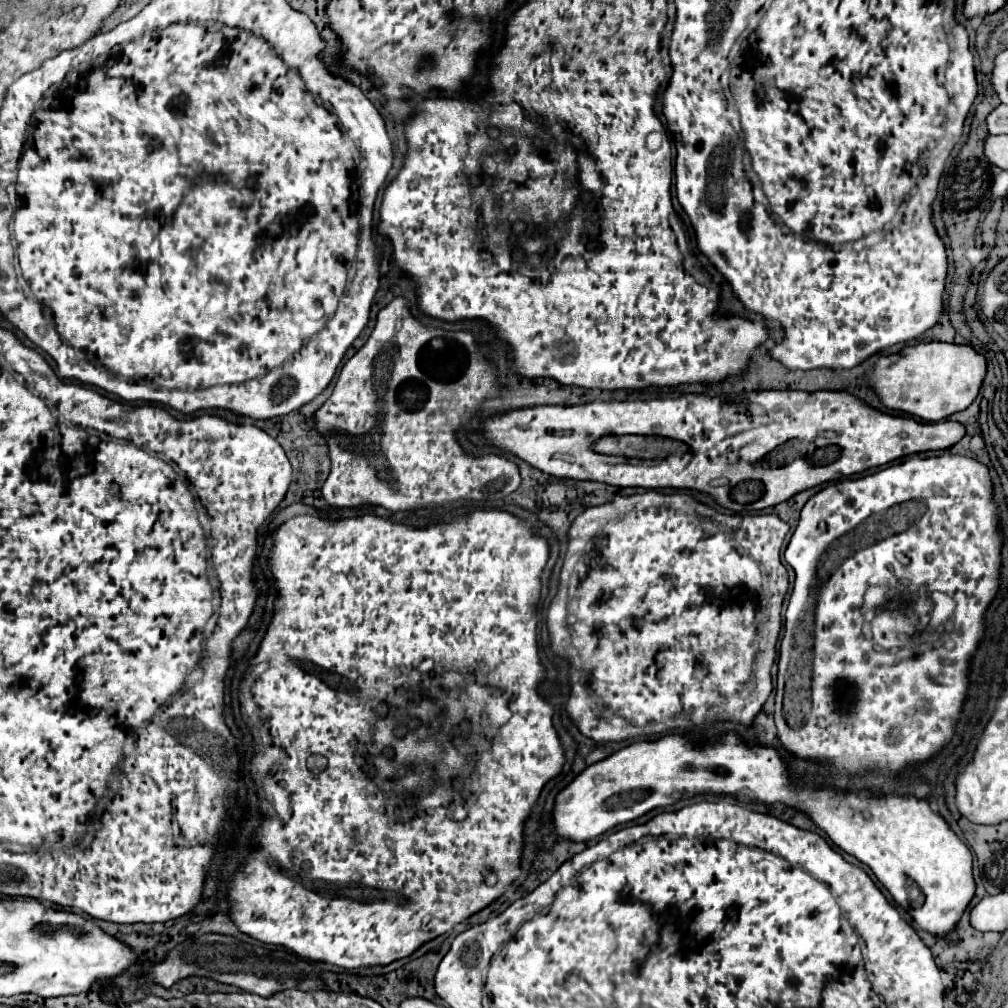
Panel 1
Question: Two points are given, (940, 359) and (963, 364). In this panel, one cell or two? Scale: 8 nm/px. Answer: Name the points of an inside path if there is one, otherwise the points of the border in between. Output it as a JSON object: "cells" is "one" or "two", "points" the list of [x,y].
{"cells":"one","points":[[951,359]]}

